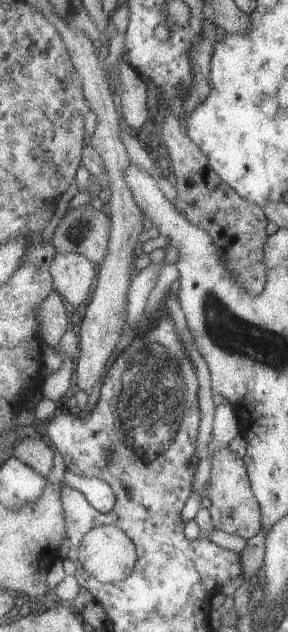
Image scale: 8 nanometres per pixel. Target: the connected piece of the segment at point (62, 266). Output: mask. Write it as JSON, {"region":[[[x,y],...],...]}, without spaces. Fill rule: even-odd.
{"region":[[[60,254],[55,256],[52,274],[55,289],[63,296],[68,308],[75,308],[86,301],[94,290],[94,281],[99,271],[94,262],[80,254]]]}

